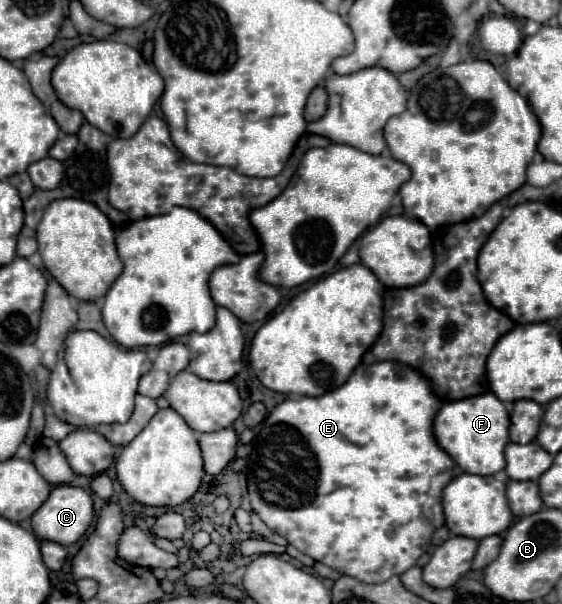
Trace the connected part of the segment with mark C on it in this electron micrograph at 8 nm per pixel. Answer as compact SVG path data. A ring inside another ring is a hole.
M57 485L49 493L49 497L41 505L41 509L37 509L37 513L31 517L31 527L33 527L35 535L41 539L49 539L59 545L71 545L85 535L85 531L89 529L89 525L93 521L93 515L95 515L93 499L85 489L73 487L73 485Z

